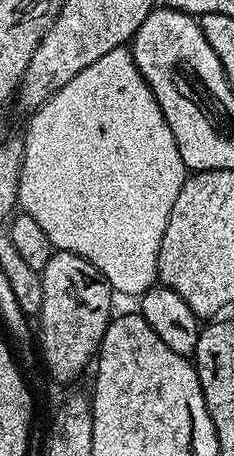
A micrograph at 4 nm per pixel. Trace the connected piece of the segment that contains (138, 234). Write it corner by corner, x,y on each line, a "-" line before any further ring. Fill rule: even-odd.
122,47
115,51
107,51
107,55
95,59
91,67
83,67
71,83
63,83
47,103
43,103
38,109
32,110
29,126
23,132
25,150
23,151
23,163
19,175
19,187
17,188
17,203
20,212
31,215
39,227
51,239
54,250
71,255
79,255
91,263
107,279
107,283
113,288
114,294
125,297
140,298
142,293
153,288
157,281
157,264
159,263
159,247
163,243
163,231
167,231
167,219
171,219
171,207
175,207
175,198
179,191
183,191
183,183
187,176
184,163
179,159
179,151
175,147
175,135
171,135
171,127
167,127
167,119
163,119
163,111
155,99
155,95
149,90
149,85
143,79
139,67
135,67
132,48

